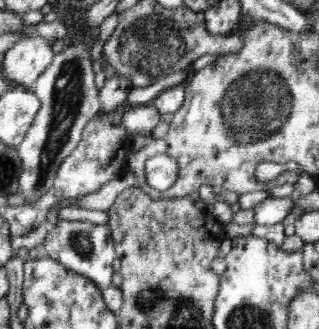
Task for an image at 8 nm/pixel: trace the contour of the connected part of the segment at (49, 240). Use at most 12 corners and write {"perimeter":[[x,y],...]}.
{"perimeter":[[58,220],[44,256],[112,284],[117,257],[110,225]]}

